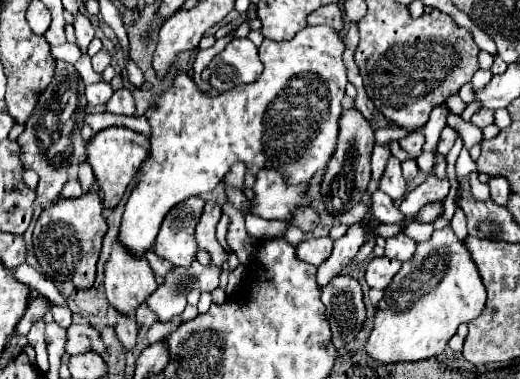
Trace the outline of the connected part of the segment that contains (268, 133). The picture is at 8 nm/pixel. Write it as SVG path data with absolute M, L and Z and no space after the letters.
M327 25L307 27L297 33L291 41L269 41L265 39L259 47L259 57L265 65L261 77L255 83L233 87L219 97L205 95L187 73L179 73L173 81L173 87L163 93L155 107L147 109L145 117L151 123L151 157L141 167L141 181L127 199L123 221L119 227L119 243L135 257L145 255L159 233L161 221L177 203L205 195L223 181L233 161L247 163L251 173L257 173L261 167L275 167L285 173L289 183L305 183L317 171L321 171L331 159L341 117L341 99L345 97L345 63L343 63L345 45L335 29Z

